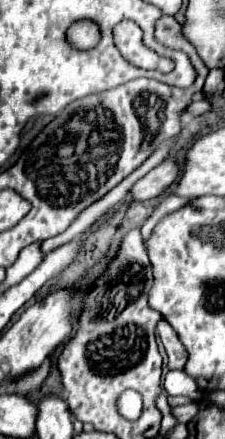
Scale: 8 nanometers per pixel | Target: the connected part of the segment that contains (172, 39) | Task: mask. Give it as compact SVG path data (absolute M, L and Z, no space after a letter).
M162 16L156 22L156 32L154 38L168 46L168 48L188 48L190 44L184 42L184 38L180 36L180 24L172 18L172 16Z

